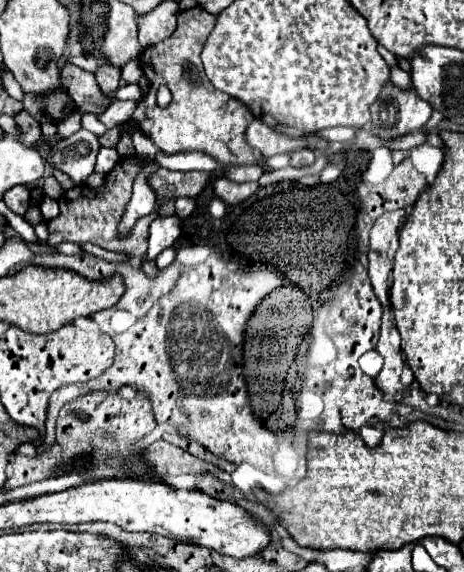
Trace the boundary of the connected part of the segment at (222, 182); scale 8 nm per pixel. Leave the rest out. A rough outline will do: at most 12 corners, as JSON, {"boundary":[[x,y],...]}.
{"boundary":[[217,176],[213,190],[227,204],[239,204],[257,192],[257,182],[237,184]]}

